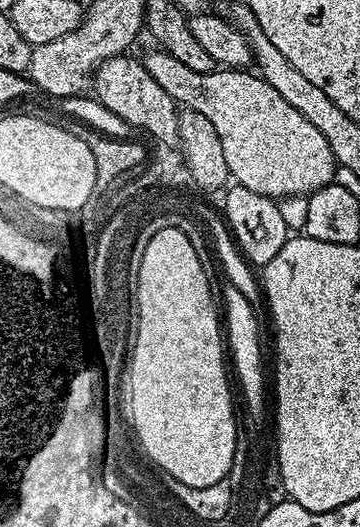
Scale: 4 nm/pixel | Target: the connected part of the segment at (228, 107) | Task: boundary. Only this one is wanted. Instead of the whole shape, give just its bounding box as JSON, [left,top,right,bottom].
[141,50,337,199]

